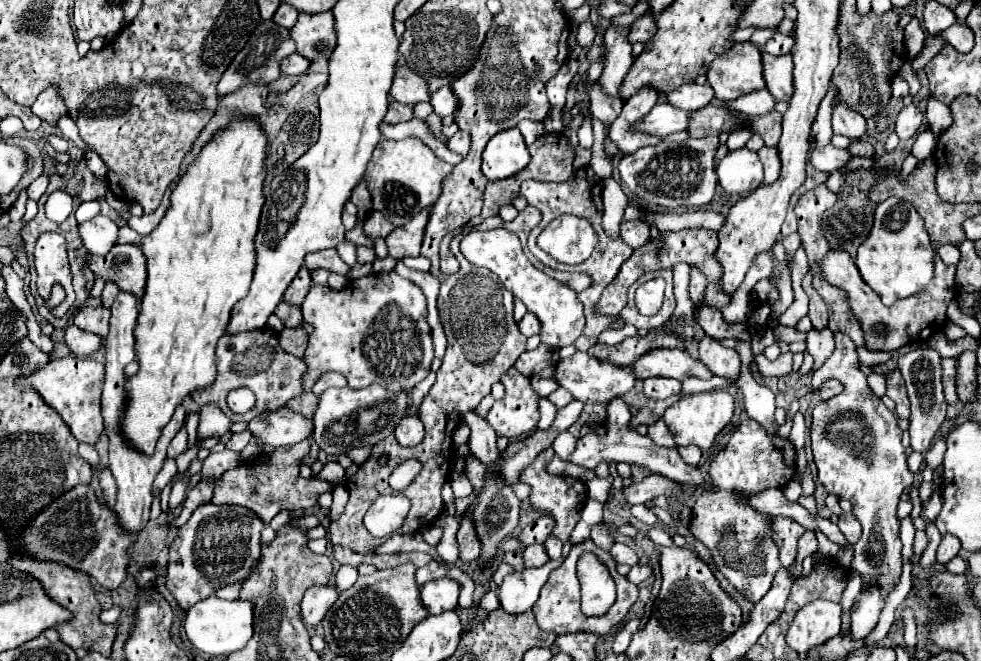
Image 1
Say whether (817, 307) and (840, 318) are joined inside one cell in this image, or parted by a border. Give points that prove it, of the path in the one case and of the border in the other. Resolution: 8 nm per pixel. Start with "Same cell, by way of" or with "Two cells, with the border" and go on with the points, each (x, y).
Two cells, with the border (813, 277), (814, 288), (820, 293), (820, 296), (822, 296), (824, 302), (826, 302), (826, 306), (828, 307), (828, 327)

